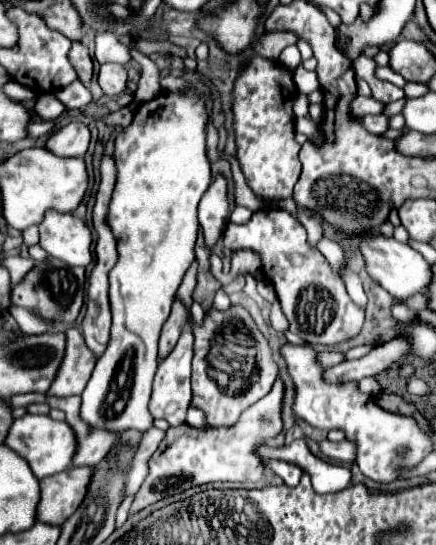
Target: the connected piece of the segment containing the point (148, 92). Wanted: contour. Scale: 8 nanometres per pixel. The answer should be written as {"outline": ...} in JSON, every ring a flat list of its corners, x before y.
{"outline":[[129,49,133,59,141,65,141,79,139,79,139,89,135,91,135,103,145,103,145,101,151,101,155,99,159,93,161,93,161,85,159,85,159,69,153,61,149,61,147,55,139,53,137,49]]}

